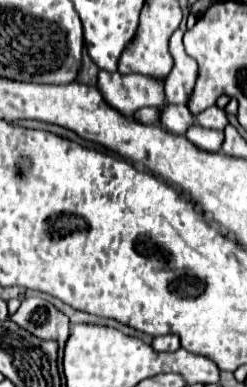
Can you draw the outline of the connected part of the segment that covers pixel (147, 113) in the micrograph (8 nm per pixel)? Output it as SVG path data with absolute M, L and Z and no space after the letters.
M142 108L142 110L136 110L132 114L132 118L136 122L142 122L142 124L156 124L158 122L158 110L156 108Z

